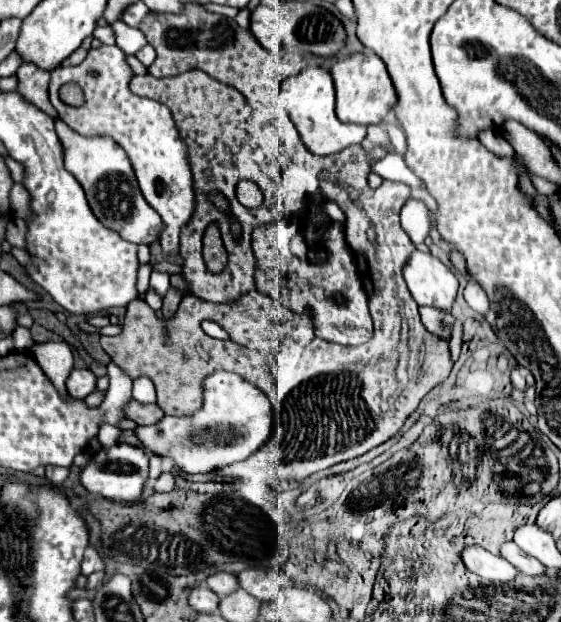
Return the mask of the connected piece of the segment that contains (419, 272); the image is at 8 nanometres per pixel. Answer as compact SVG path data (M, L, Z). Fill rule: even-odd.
M414 250L402 274L418 306L434 306L440 310L452 308L458 292L458 278L436 256Z

